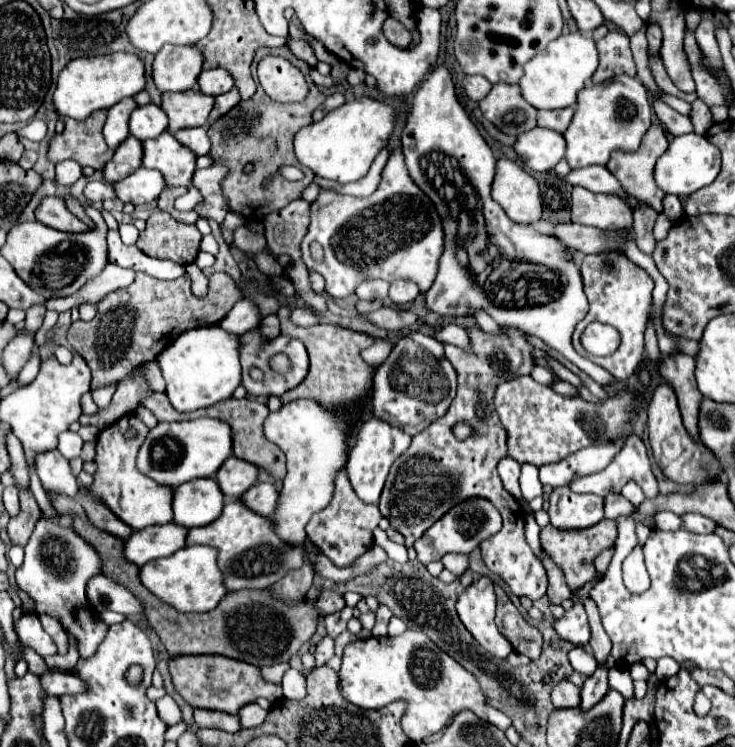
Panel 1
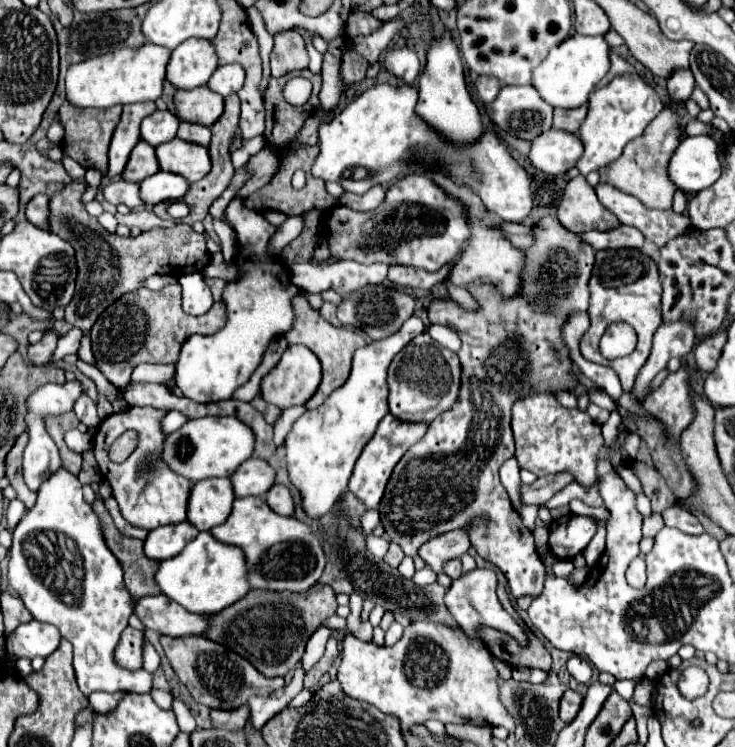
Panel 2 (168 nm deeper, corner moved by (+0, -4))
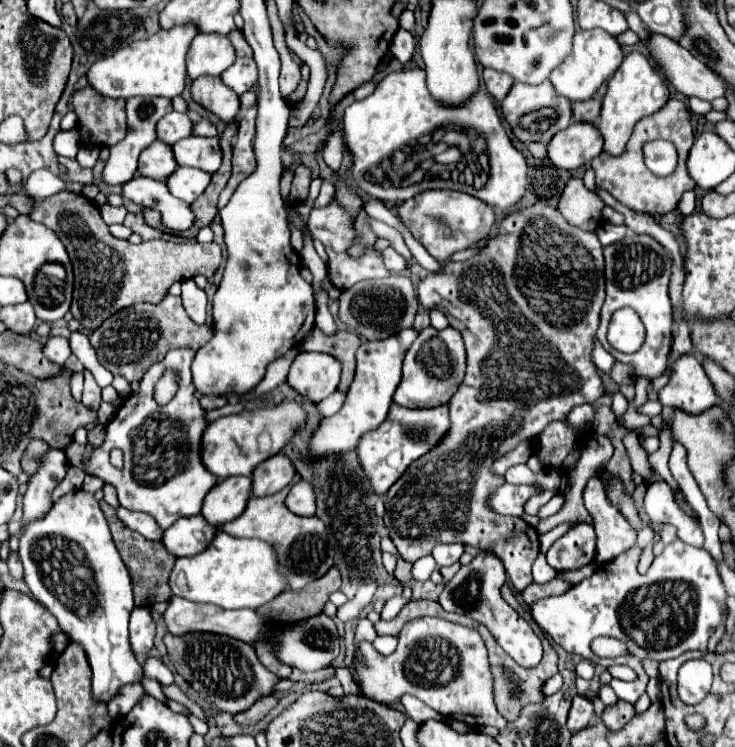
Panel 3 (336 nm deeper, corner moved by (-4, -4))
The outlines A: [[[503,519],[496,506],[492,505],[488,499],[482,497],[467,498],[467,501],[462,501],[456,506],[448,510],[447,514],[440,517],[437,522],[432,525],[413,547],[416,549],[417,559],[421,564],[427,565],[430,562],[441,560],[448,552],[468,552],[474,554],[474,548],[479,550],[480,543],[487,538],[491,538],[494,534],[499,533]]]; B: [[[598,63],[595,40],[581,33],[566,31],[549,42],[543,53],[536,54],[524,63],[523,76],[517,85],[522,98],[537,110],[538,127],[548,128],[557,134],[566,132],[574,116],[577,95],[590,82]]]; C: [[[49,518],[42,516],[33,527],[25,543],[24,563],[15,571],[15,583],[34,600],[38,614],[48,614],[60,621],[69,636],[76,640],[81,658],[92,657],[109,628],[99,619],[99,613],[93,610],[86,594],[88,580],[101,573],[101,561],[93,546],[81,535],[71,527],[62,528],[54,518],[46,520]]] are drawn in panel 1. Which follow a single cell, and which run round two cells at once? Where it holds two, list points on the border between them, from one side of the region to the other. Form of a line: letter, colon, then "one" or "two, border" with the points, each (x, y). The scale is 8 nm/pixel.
A: one
B: two, border (573, 106), (539, 109), (537, 111)
C: one

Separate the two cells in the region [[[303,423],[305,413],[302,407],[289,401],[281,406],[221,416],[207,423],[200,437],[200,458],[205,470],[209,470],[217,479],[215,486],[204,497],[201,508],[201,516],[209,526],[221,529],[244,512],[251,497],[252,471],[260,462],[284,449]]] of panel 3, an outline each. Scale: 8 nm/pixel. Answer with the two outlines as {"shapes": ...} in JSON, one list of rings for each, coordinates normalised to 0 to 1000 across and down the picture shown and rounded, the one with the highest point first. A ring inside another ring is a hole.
{"shapes":[[[[385,538],[382,544],[331,550],[327,554],[301,557],[282,566],[272,585],[272,613],[279,629],[298,643],[314,637],[341,639],[354,618],[380,606],[415,566],[411,545],[400,538]]],[[[314,637],[295,644],[278,665],[273,691],[283,697],[284,704],[301,708],[332,685],[341,656],[341,639]]]]}

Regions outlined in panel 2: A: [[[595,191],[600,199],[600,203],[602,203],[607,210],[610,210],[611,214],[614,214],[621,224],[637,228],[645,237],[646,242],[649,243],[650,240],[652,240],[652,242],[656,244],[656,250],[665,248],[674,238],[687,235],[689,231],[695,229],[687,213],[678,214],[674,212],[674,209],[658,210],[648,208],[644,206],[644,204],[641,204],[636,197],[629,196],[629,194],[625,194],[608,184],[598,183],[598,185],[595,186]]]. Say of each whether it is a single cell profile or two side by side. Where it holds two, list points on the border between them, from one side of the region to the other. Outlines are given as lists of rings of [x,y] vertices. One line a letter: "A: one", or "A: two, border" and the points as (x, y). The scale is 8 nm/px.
A: one

